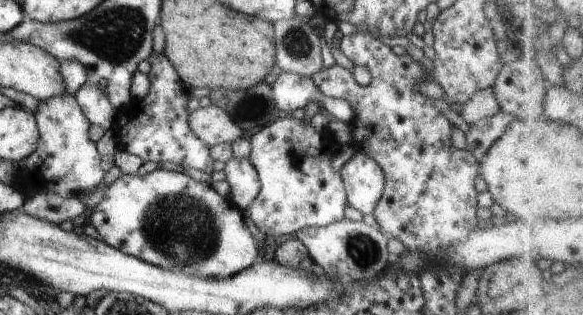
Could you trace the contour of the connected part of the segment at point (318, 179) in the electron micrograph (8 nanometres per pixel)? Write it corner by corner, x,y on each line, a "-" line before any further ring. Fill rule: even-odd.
283,113
248,139
251,146
248,160
257,170
261,188
259,195
247,206
245,216
251,218
261,234
287,236
308,227
325,227
353,215
340,171
332,167
333,155
338,146
328,130
319,133
311,124
305,124
303,119
297,120
291,113

